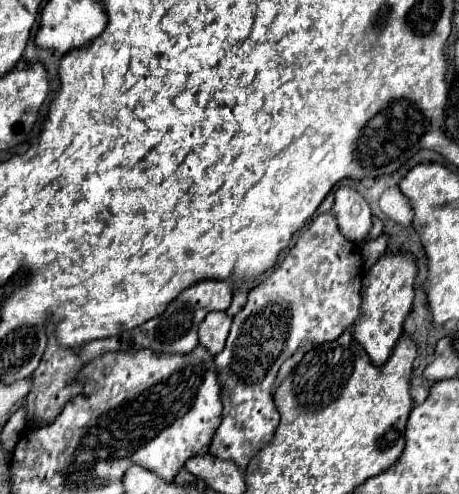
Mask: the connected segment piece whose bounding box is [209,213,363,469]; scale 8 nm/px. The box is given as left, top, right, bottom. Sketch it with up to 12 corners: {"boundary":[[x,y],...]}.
{"boundary":[[335,215],[249,291],[215,355],[211,455],[271,441],[281,363],[361,313],[359,251]]}

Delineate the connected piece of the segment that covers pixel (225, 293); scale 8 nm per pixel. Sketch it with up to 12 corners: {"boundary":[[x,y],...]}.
{"boundary":[[203,279],[165,313],[121,335],[89,341],[85,363],[107,351],[187,353],[209,311],[231,303],[233,287]]}

